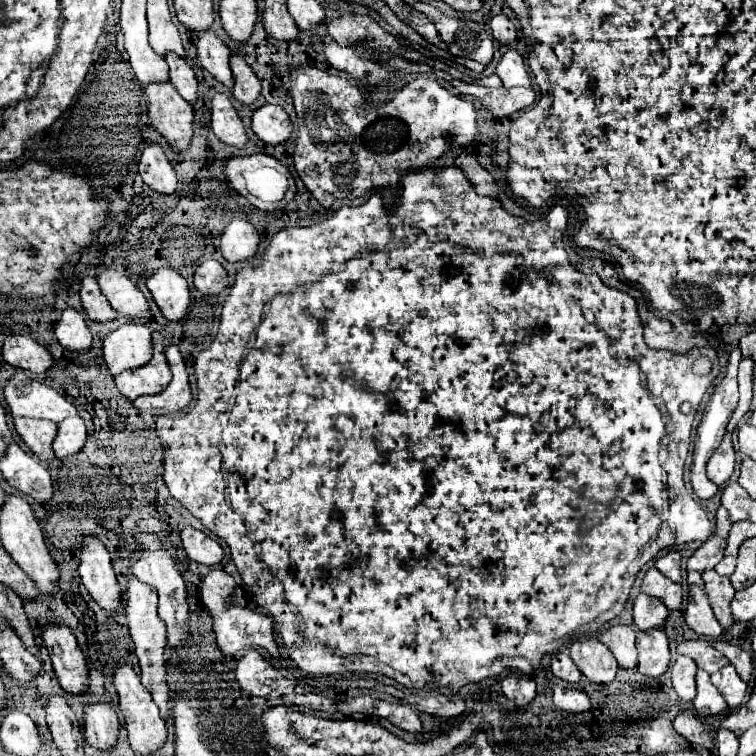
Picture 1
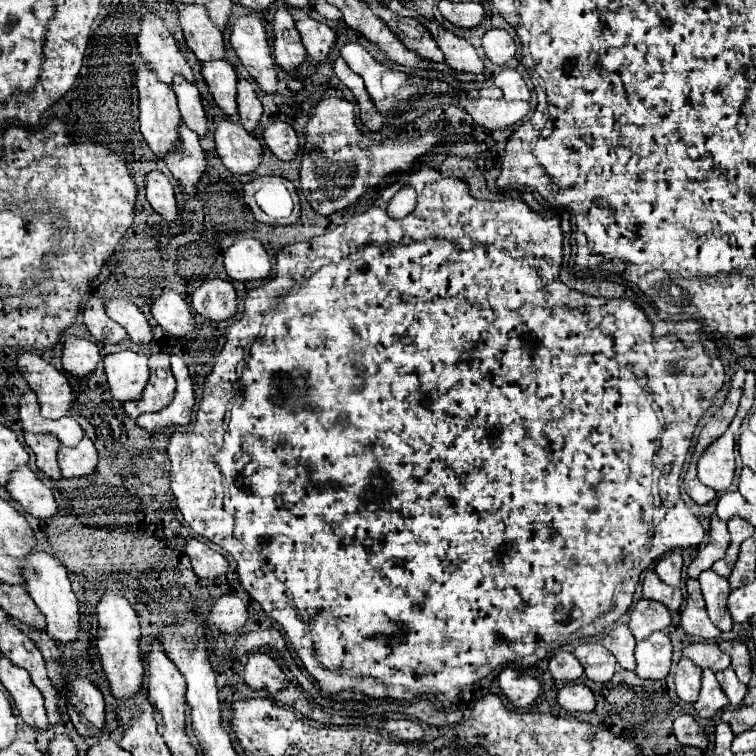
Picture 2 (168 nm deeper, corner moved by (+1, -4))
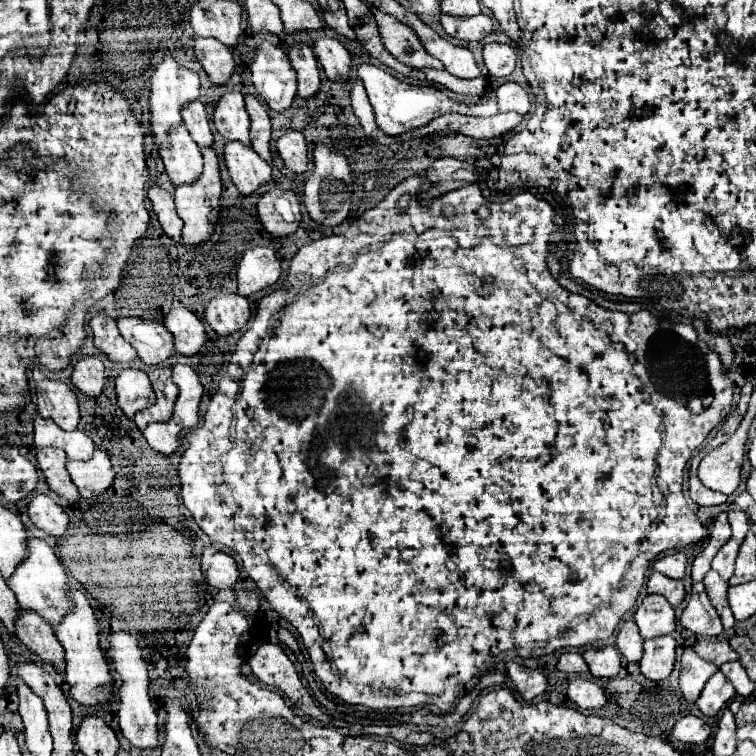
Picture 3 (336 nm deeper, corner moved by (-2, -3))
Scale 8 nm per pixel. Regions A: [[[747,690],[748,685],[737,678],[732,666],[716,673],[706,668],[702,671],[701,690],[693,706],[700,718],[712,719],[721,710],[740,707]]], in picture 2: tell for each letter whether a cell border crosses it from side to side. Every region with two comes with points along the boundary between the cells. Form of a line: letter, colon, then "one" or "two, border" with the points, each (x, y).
A: two, border (715, 673), (717, 682), (728, 699), (730, 707)

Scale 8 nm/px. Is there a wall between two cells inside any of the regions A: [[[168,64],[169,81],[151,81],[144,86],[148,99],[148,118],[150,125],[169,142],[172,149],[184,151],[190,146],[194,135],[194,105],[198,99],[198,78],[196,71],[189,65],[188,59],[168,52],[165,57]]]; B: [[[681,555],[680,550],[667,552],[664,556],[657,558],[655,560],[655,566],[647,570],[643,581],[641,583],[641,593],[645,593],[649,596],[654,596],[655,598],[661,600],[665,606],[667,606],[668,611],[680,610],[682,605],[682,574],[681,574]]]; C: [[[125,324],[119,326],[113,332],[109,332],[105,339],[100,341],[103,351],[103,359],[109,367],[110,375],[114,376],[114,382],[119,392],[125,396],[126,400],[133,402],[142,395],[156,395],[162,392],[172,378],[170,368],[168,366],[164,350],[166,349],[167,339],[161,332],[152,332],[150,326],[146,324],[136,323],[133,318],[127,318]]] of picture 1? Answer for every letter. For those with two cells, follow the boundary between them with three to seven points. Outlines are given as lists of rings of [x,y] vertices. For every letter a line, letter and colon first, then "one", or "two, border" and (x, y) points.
A: two, border (169, 81), (179, 93), (192, 106)
B: two, border (653, 567), (656, 567), (665, 576), (679, 583)
C: two, border (152, 332), (151, 356), (148, 361), (130, 370), (123, 370), (114, 376)

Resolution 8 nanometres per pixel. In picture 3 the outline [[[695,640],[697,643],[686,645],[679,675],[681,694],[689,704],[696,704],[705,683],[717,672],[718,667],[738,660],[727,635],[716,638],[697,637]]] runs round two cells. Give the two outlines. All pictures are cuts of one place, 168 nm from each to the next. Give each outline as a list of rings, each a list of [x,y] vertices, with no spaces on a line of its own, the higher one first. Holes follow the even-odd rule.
[[[727,635],[716,638],[697,637],[697,643],[691,643],[693,651],[704,661],[713,663],[717,668],[731,661],[737,661],[734,648],[730,647]]]
[[[687,644],[681,658],[681,674],[679,675],[680,691],[683,698],[689,704],[696,704],[705,683],[717,670],[718,668],[713,663],[704,661],[693,651],[691,644]]]

